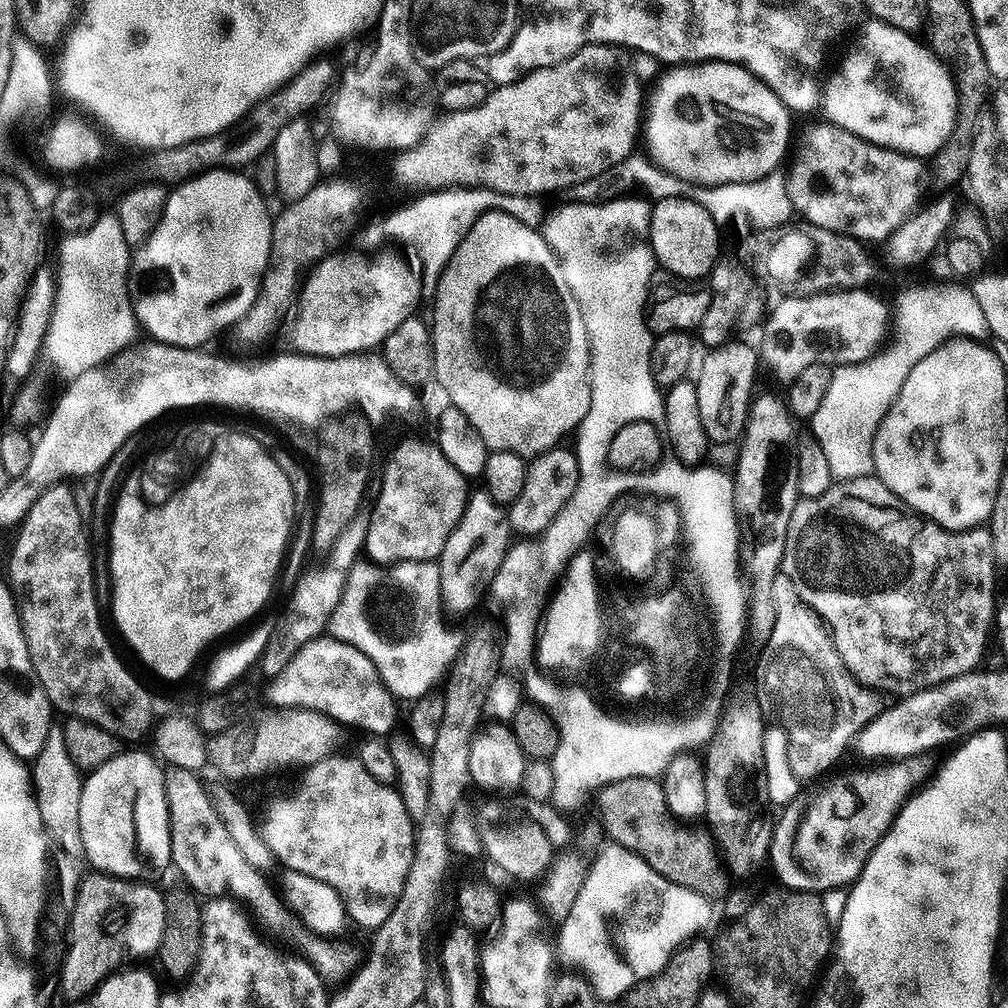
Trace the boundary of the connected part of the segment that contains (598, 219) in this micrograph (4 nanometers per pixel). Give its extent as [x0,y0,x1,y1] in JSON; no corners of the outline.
[543,194,664,466]

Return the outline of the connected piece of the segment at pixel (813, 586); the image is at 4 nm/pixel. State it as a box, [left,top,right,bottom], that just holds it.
[782,474,998,698]

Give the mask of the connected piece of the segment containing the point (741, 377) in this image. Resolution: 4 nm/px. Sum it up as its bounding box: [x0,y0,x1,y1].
[694,338,758,445]

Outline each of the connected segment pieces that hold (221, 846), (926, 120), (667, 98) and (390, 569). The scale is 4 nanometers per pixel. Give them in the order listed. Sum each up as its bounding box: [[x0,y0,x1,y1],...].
[[164,766,290,932],[822,18,956,158],[642,60,793,185],[330,560,461,702]]

